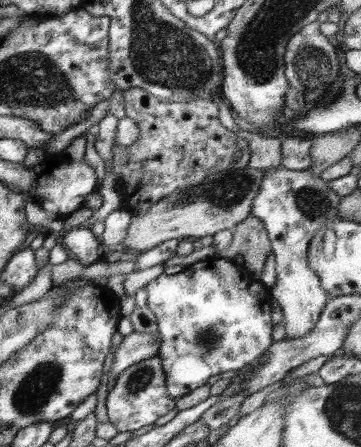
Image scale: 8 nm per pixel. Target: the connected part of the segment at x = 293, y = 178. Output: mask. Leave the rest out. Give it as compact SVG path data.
M280 165L262 171L265 176L260 191L254 197L251 215L262 221L271 242L276 282L269 289L269 294L281 305L286 338L299 338L316 325L330 299L320 285L318 275L308 265L308 246L322 225L339 217L340 210L337 207L342 197L329 188L329 182L320 176L313 177L310 170L290 170Z

